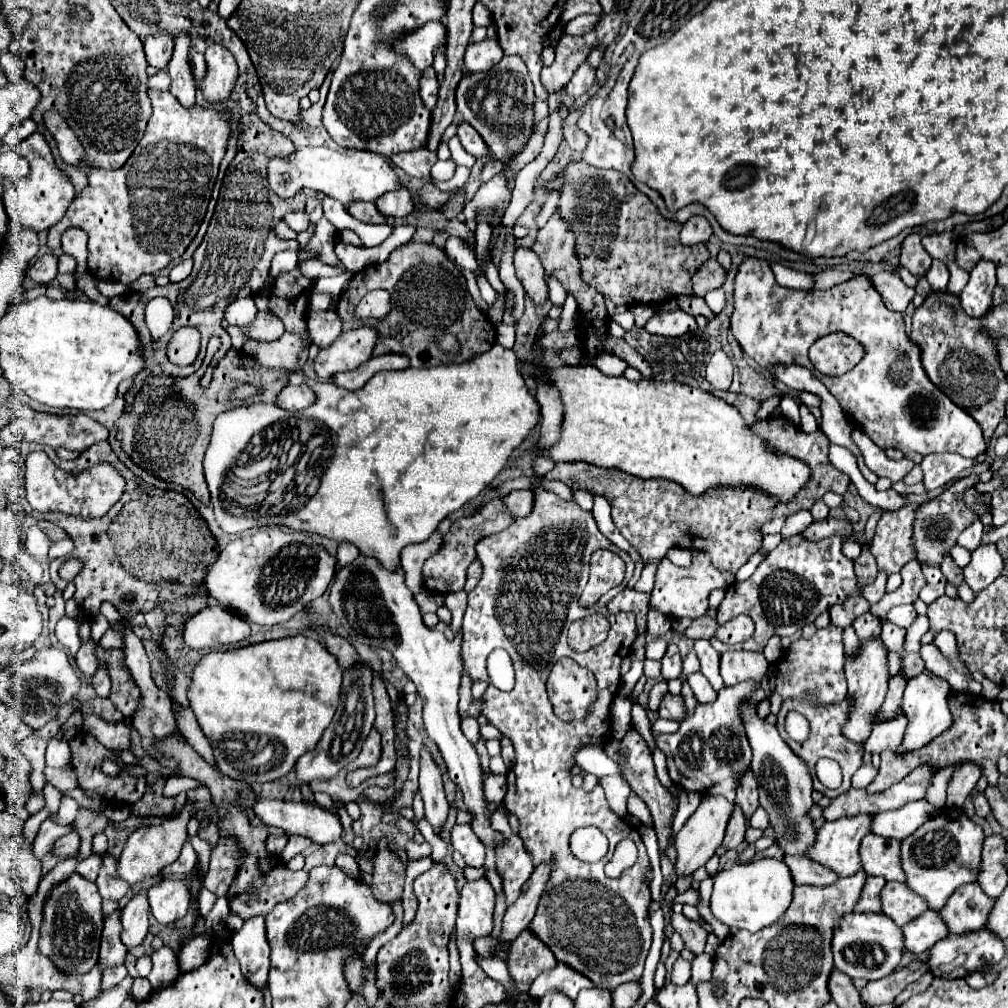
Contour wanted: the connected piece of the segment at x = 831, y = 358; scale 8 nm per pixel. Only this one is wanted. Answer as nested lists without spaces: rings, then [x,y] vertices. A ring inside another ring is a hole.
[[[831,333],[821,337],[809,349],[813,367],[823,375],[843,375],[851,371],[861,357],[863,349],[859,343],[855,343],[855,339],[845,333]]]

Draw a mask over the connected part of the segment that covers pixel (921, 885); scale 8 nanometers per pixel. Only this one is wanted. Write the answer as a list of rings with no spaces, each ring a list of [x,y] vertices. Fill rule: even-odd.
[[[945,809],[933,815],[915,835],[903,839],[901,855],[903,867],[907,871],[907,885],[927,899],[931,909],[941,909],[951,893],[963,883],[977,881],[981,869],[981,851],[983,851],[983,829],[973,823],[963,809]]]

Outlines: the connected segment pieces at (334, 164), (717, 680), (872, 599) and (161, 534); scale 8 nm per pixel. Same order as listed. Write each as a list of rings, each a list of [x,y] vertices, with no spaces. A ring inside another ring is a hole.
[[[305,147],[297,149],[287,161],[273,159],[269,163],[269,185],[271,191],[275,191],[283,199],[289,199],[297,191],[309,187],[341,201],[345,207],[355,199],[375,201],[379,195],[403,187],[397,171],[391,167],[387,157],[375,151],[359,151],[359,149],[333,151],[329,147]]]
[[[707,639],[695,641],[695,653],[701,661],[701,673],[709,679],[713,689],[719,691],[723,687],[723,679],[719,675],[719,653],[711,647],[711,643]]]
[[[879,571],[873,584],[863,588],[863,596],[870,604],[877,603],[886,592],[887,575]]]
[[[100,441],[91,449],[83,451],[81,457],[77,457],[75,461],[61,459],[59,467],[63,467],[63,471],[79,473],[95,461],[103,461],[105,457],[113,461],[111,464],[126,480],[123,497],[111,507],[105,517],[83,521],[71,515],[37,513],[31,511],[27,503],[21,503],[29,515],[59,525],[75,541],[77,549],[71,553],[71,557],[83,563],[81,573],[75,577],[75,599],[81,611],[91,617],[99,613],[99,605],[103,601],[111,601],[127,617],[127,613],[147,613],[155,609],[161,601],[197,597],[199,587],[205,585],[209,553],[213,549],[213,533],[209,531],[207,523],[203,521],[195,505],[182,493],[149,487],[147,491],[133,483],[133,473],[120,462],[119,457],[115,457],[107,441]],[[125,497],[127,501],[123,503]],[[129,593],[133,595],[131,601],[125,599],[125,595]]]

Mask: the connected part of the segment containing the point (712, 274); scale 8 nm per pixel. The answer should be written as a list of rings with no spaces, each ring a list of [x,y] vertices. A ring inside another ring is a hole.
[[[711,257],[711,259],[707,259],[707,263],[703,263],[697,269],[697,273],[691,277],[691,281],[693,281],[693,293],[703,297],[707,291],[717,289],[717,287],[723,285],[723,281],[725,281],[725,269],[721,267],[721,271],[719,271],[717,259]]]

